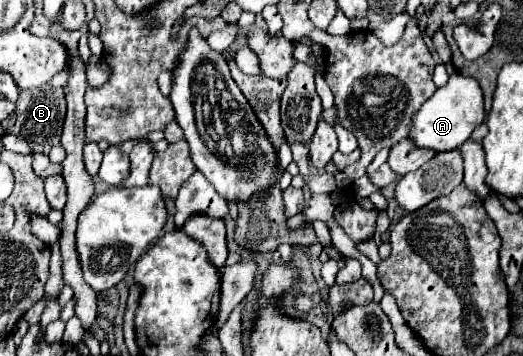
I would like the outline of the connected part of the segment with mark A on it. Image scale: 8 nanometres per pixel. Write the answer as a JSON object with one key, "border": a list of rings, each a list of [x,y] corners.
{"border":[[[459,73],[449,77],[449,83],[433,93],[429,101],[413,115],[413,125],[409,131],[409,141],[419,149],[433,149],[433,151],[453,151],[457,145],[465,143],[473,129],[485,121],[483,111],[483,93],[479,83],[473,77],[461,77]]]}

